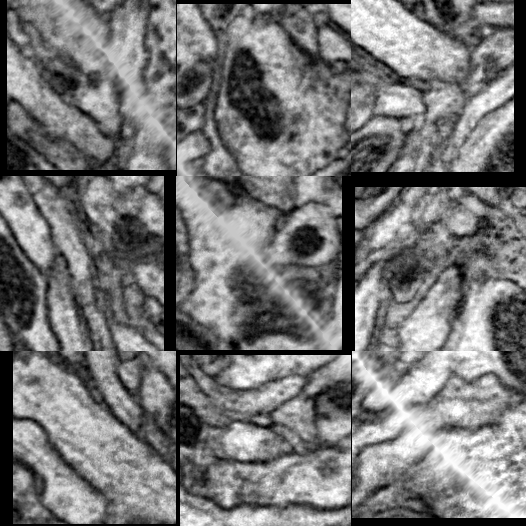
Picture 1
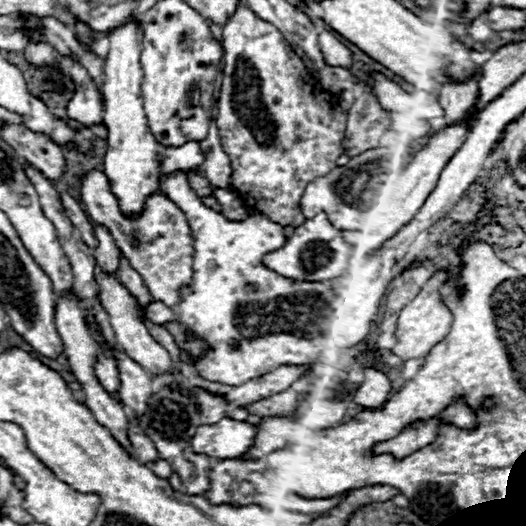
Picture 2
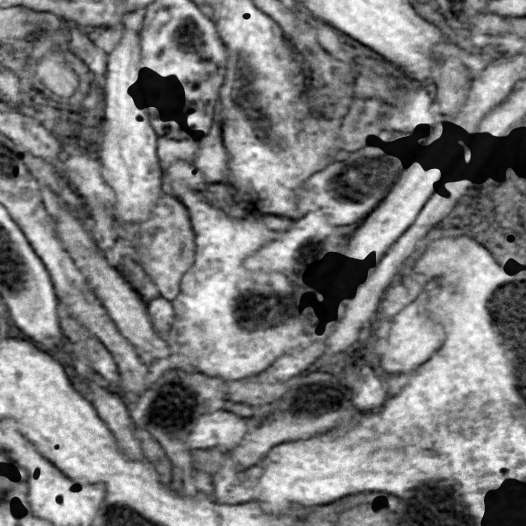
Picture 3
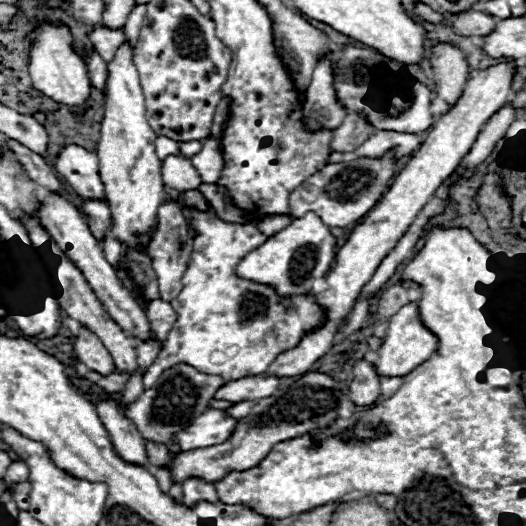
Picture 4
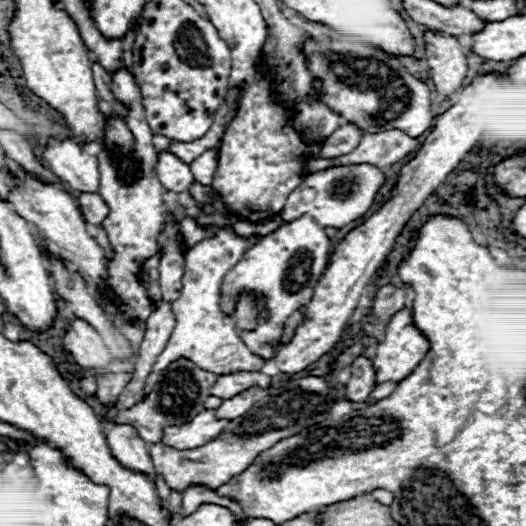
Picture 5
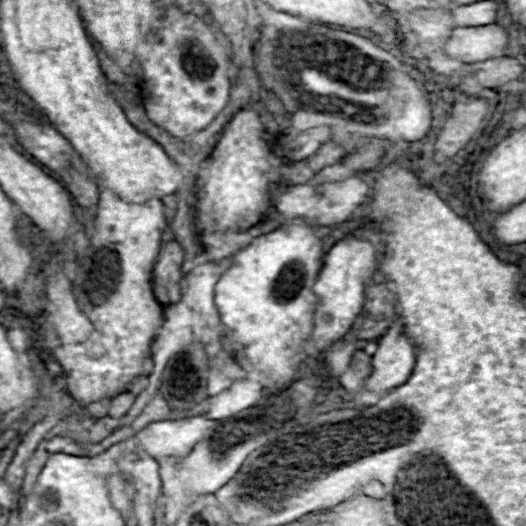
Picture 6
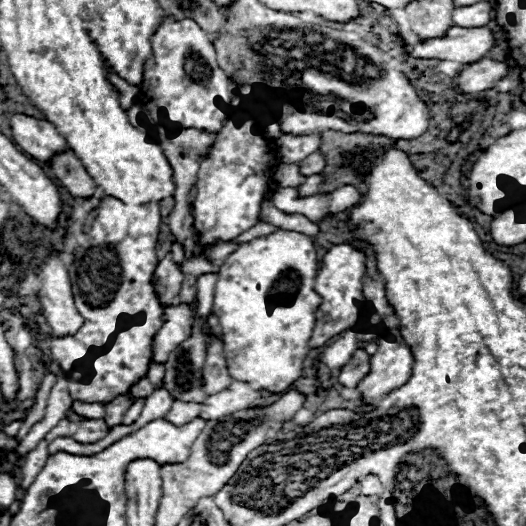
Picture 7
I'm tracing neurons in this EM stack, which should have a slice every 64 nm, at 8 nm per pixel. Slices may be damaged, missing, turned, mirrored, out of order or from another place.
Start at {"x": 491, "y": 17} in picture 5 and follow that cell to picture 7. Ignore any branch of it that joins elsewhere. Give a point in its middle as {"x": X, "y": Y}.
{"x": 480, "y": 15}

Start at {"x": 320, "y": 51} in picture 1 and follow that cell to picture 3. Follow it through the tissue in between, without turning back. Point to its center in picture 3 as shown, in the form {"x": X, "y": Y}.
{"x": 327, "y": 37}

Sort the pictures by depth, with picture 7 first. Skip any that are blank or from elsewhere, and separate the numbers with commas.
7, 6, 5, 4, 3, 2, 1

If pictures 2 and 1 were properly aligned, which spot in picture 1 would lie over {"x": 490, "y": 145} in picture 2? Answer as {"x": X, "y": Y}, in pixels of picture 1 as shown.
{"x": 470, "y": 142}

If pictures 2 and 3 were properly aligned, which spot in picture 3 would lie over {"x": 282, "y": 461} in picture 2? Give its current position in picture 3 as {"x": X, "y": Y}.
{"x": 280, "y": 454}

